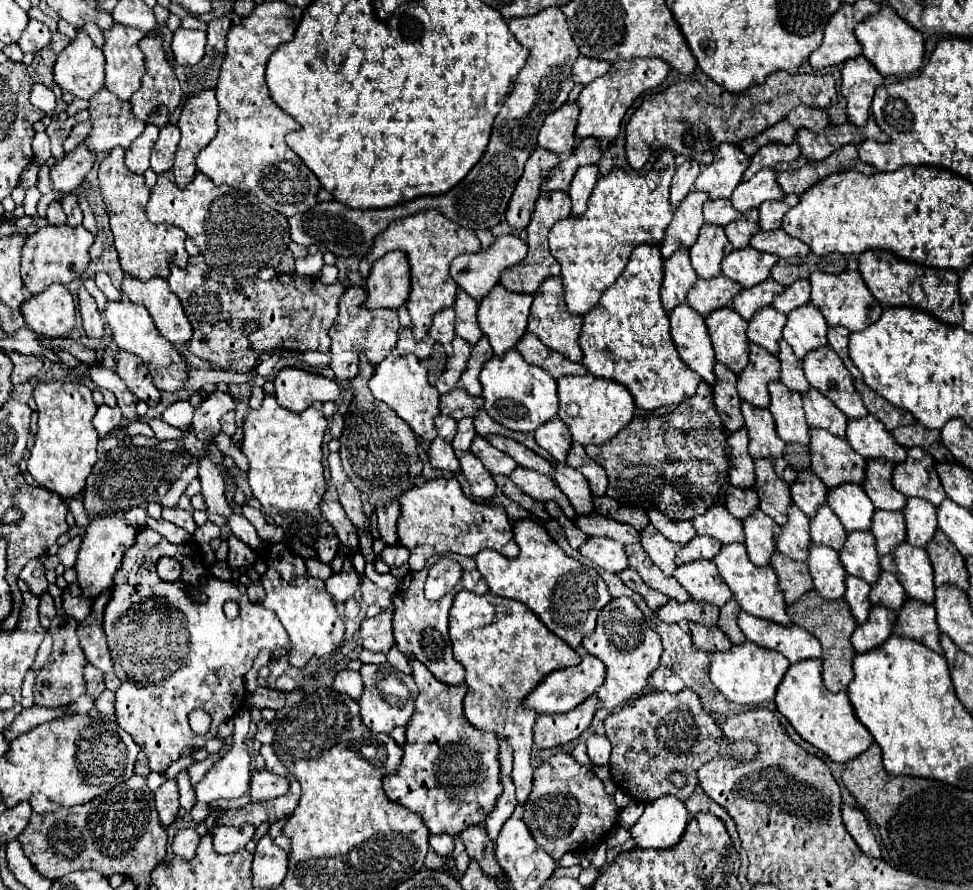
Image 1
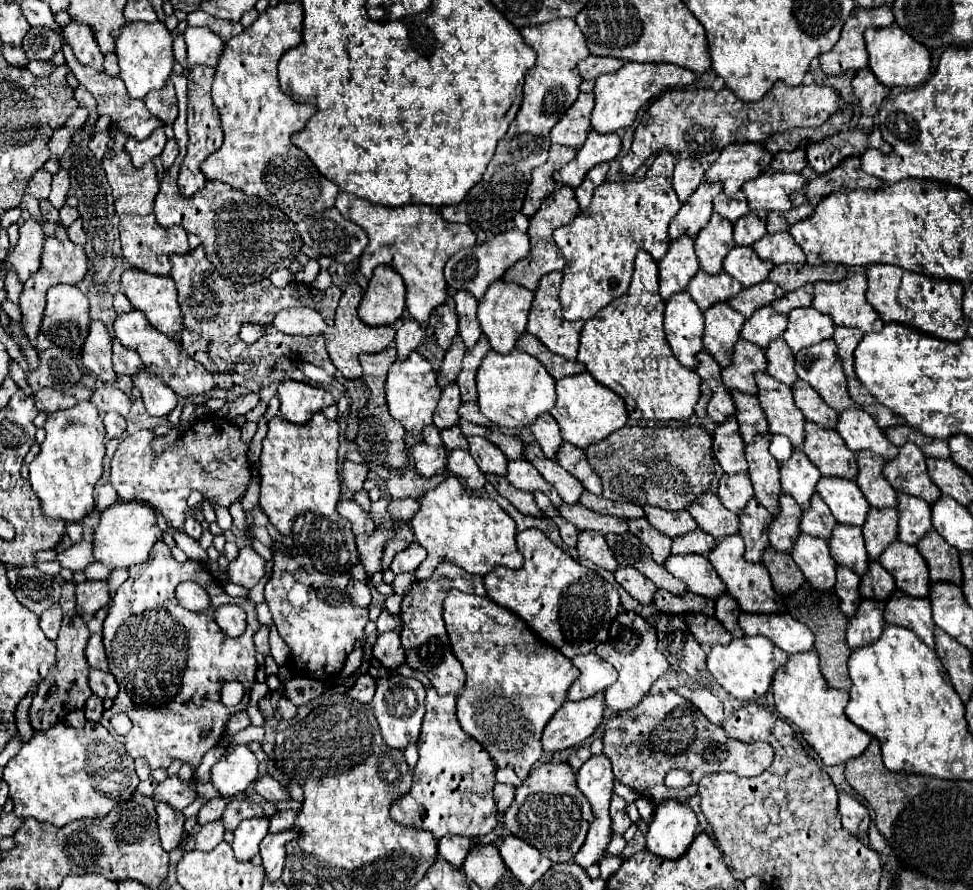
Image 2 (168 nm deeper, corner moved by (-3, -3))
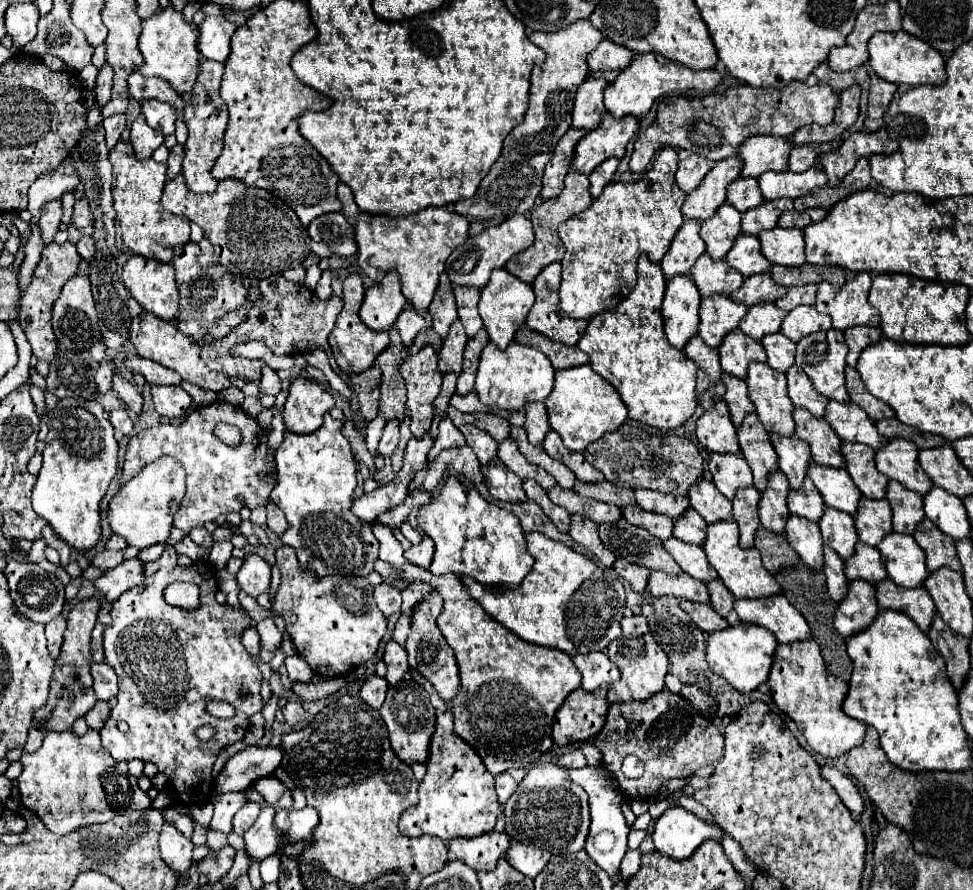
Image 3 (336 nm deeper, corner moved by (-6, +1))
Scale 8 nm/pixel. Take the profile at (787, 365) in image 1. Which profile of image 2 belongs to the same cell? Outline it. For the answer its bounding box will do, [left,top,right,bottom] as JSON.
[765,337,797,387]

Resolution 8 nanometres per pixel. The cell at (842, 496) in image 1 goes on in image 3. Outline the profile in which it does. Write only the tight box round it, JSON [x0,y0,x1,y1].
[808,463,862,515]

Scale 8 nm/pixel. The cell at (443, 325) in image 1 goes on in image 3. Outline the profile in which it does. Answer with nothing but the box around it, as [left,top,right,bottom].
[428,273,458,337]

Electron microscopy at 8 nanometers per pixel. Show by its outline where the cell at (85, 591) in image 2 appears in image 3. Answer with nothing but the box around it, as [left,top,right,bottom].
[94,559,144,603]

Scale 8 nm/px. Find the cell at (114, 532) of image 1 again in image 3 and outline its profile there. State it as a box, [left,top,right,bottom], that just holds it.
[108,457,184,549]

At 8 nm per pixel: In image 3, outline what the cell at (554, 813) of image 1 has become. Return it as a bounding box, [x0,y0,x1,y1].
[504,761,590,855]

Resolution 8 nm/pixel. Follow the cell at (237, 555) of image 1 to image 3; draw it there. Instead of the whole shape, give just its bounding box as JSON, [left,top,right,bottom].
[236,553,270,597]

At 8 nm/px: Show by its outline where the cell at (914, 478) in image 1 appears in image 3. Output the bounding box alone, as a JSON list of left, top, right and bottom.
[876,439,932,495]

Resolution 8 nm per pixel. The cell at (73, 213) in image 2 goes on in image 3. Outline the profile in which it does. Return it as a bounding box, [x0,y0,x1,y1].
[72,201,92,235]

